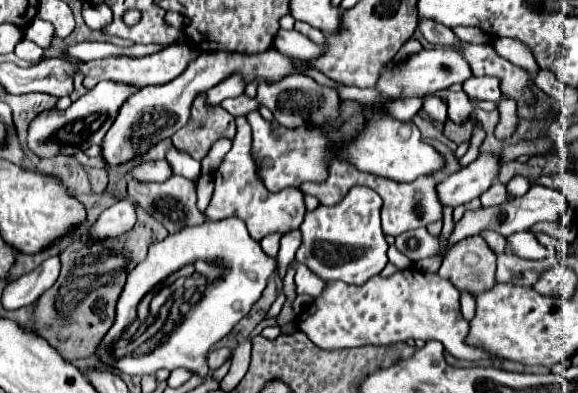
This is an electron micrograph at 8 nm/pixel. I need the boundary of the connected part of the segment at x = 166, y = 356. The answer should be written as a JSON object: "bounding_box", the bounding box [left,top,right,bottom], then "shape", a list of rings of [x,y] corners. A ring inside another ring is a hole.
{"bounding_box":[96,220,276,376],"shape":[[[222,220],[222,222],[204,222],[202,226],[192,226],[186,230],[180,230],[178,234],[166,236],[162,242],[156,242],[150,246],[146,260],[142,260],[134,270],[128,272],[126,284],[120,292],[120,298],[116,302],[116,318],[106,336],[100,340],[96,348],[98,360],[108,366],[116,368],[124,374],[154,374],[160,368],[174,370],[174,368],[188,368],[192,372],[198,372],[202,376],[208,374],[208,352],[210,348],[222,340],[240,318],[244,318],[252,304],[260,298],[262,290],[266,288],[268,276],[276,270],[276,258],[270,258],[262,252],[260,244],[254,242],[244,226],[242,220]],[[196,260],[206,260],[210,264],[220,266],[220,276],[206,286],[200,300],[192,304],[192,308],[182,314],[182,318],[174,324],[174,330],[168,334],[164,342],[160,342],[152,352],[136,358],[112,358],[110,346],[118,336],[126,330],[126,326],[136,320],[136,306],[140,298],[144,298],[146,292],[150,292],[158,282],[166,280],[170,274],[180,270],[186,264],[194,264]]]}

